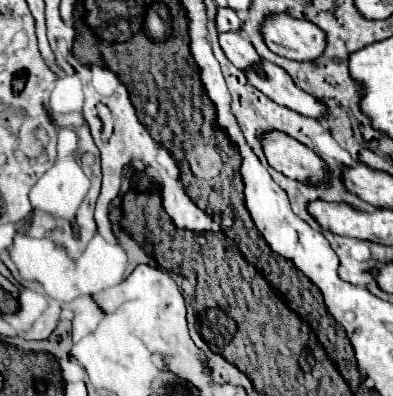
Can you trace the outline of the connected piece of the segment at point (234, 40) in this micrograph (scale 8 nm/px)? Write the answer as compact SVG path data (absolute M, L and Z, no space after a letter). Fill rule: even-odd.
M225 32L219 34L219 44L223 48L223 52L227 54L227 58L239 68L251 68L251 64L259 64L259 60L263 60L261 56L255 54L255 48L249 40L245 40L239 32Z

